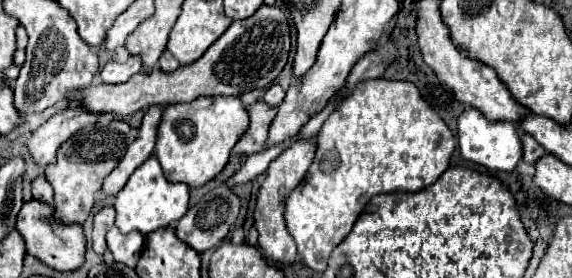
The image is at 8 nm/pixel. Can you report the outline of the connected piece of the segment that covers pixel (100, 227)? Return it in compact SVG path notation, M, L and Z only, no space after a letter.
M102 207L96 215L94 215L94 231L92 231L92 247L98 255L106 253L106 231L114 225L114 217L116 211L114 207Z

